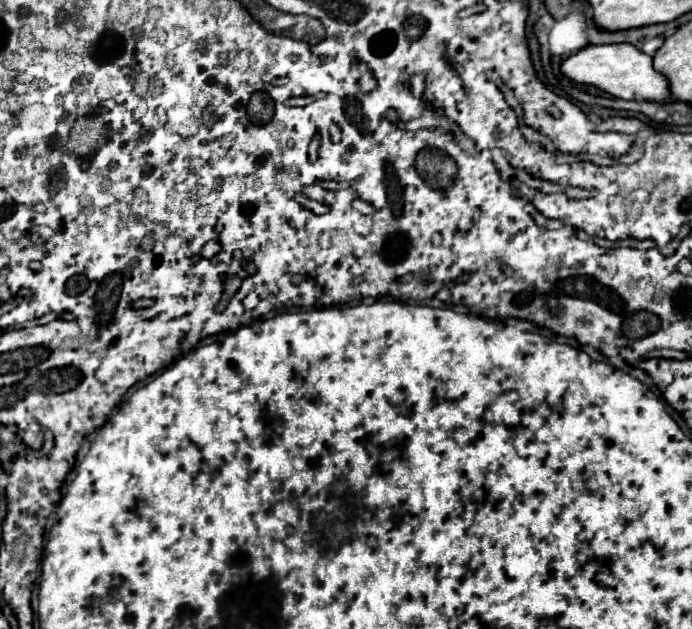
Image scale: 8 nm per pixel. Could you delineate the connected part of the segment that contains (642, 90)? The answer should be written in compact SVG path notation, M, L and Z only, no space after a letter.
M607 44L607 46L585 46L577 54L565 58L559 66L561 74L575 84L595 86L613 98L623 100L653 100L659 102L669 94L669 86L665 76L655 72L651 56L639 52L635 46L623 44Z

